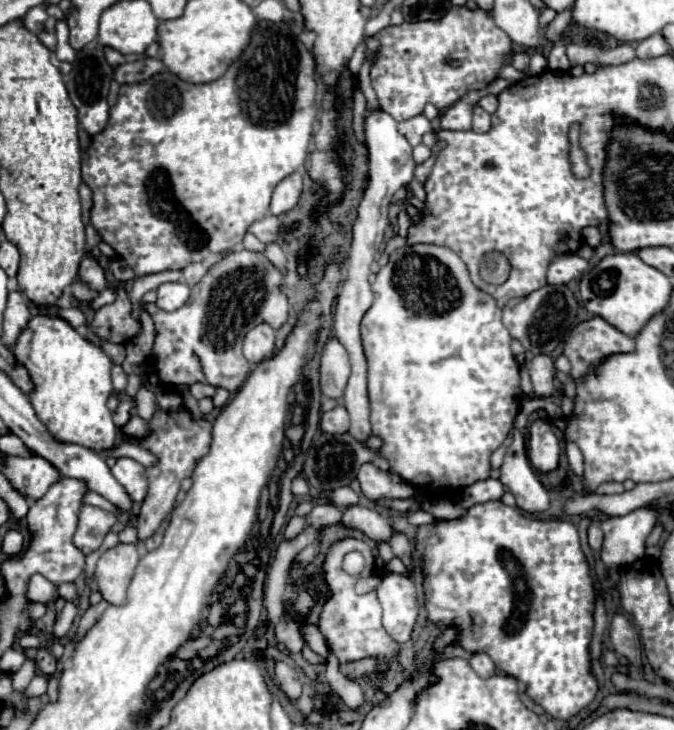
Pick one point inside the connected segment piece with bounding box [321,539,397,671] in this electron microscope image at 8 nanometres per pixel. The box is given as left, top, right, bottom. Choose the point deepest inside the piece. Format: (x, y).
(351, 623)

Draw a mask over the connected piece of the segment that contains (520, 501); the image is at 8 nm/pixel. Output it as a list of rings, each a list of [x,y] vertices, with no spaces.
[[[511,427],[509,433],[513,441],[501,465],[501,483],[509,487],[519,509],[527,513],[542,513],[549,508],[549,492],[529,465],[525,433],[517,427]]]

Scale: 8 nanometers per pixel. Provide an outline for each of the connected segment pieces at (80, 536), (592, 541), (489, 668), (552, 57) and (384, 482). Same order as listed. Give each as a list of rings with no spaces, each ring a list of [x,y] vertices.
[[[83,507],[79,513],[79,523],[73,535],[73,545],[83,551],[83,555],[91,555],[97,551],[105,539],[105,535],[111,531],[111,525],[117,521],[113,513],[107,513],[97,507]]]
[[[593,521],[589,527],[589,545],[593,551],[599,551],[603,545],[603,531],[597,527],[597,521]]]
[[[473,653],[469,659],[469,665],[479,677],[489,677],[495,673],[495,663],[491,663],[491,657],[485,653]]]
[[[559,41],[549,53],[549,69],[551,71],[567,71],[567,55],[565,55],[565,41]]]
[[[365,463],[361,465],[357,479],[361,483],[361,491],[369,501],[375,501],[379,497],[397,497],[397,499],[405,499],[411,497],[415,493],[415,489],[411,485],[397,485],[391,483],[389,475],[385,471],[381,471],[379,467],[375,467],[373,463]]]

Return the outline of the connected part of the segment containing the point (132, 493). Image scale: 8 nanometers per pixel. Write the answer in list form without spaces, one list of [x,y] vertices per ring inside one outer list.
[[[117,459],[115,467],[111,469],[113,477],[125,487],[127,495],[131,497],[131,501],[141,503],[147,495],[147,477],[145,477],[145,467],[139,465],[133,459]]]

